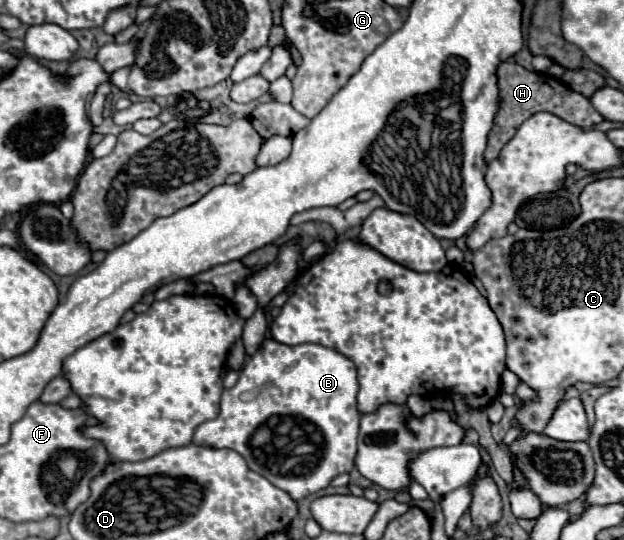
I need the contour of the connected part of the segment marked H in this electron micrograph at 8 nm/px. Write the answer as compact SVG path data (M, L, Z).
M507 60L507 62L501 62L499 64L499 70L497 70L497 84L499 84L499 110L495 114L495 122L493 122L493 128L487 136L487 150L483 152L483 158L485 162L491 162L499 156L501 148L513 138L515 130L527 120L531 118L533 114L537 112L549 112L549 114L555 114L563 120L567 120L569 124L575 124L579 128L591 128L591 126L597 126L603 116L591 106L591 102L581 96L581 94L575 94L575 90L571 90L567 84L563 84L561 80L553 78L553 76L545 76L545 74L539 74L539 72L531 72L531 70L525 70L523 66L519 66L517 62L513 60Z

